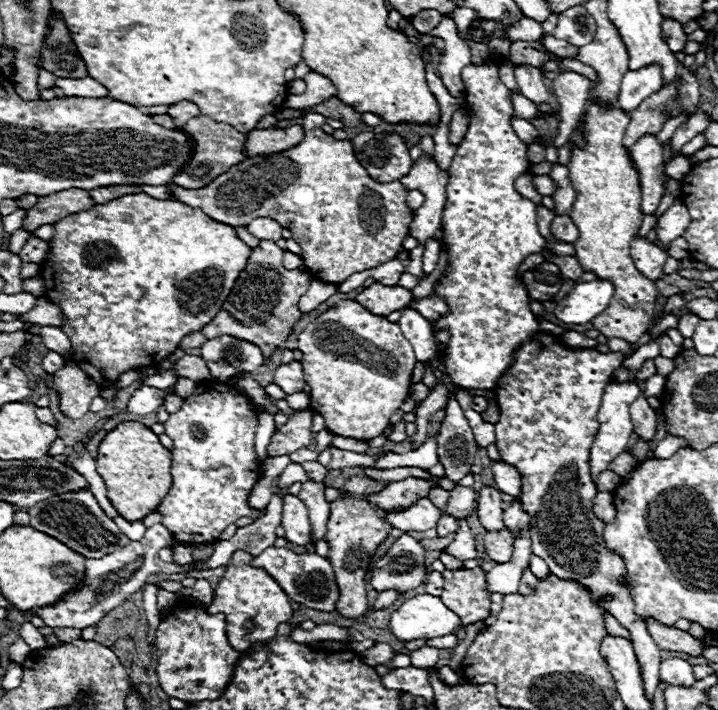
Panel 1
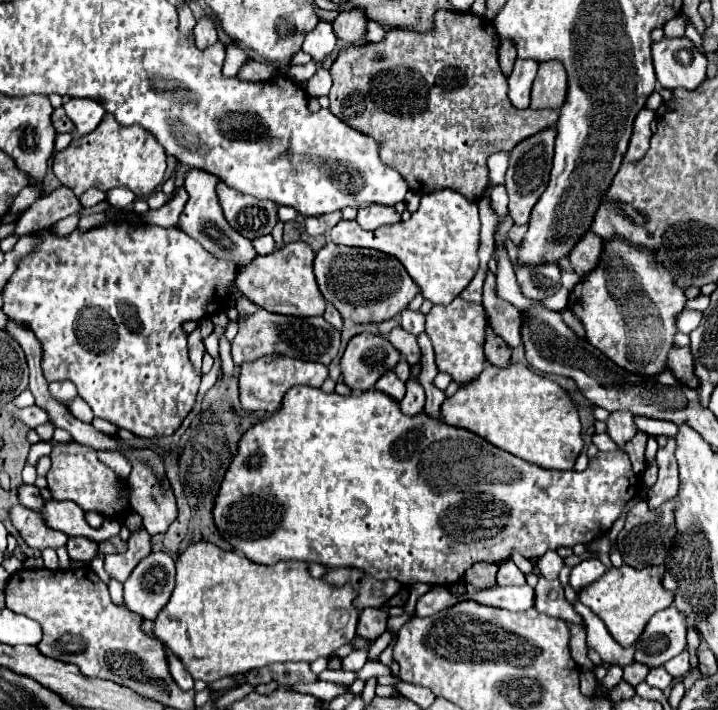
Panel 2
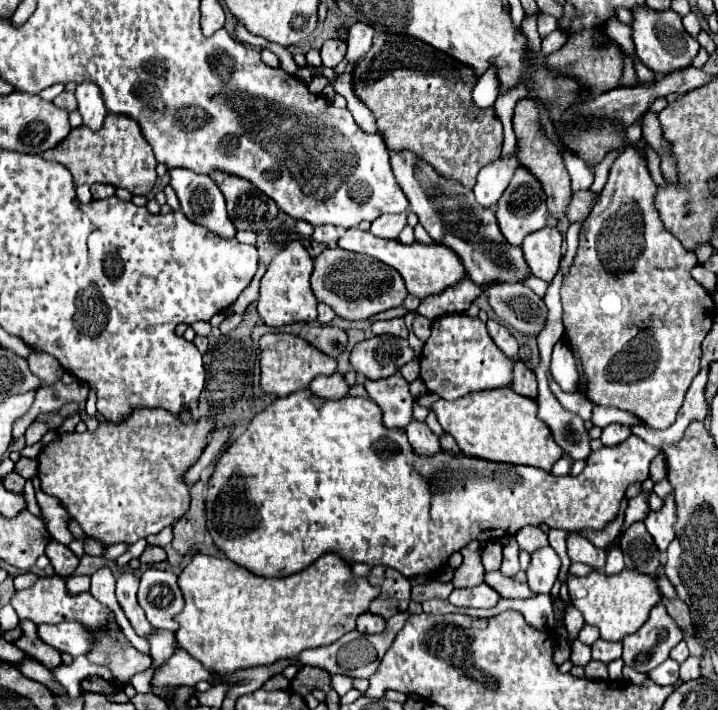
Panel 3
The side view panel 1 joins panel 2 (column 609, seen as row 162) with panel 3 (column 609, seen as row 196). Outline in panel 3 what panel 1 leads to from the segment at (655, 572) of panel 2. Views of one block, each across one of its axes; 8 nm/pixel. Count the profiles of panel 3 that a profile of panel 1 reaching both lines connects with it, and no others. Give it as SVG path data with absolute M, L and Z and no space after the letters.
M596 570L584 578L570 576L568 592L572 604L584 614L586 624L596 626L600 630L600 638L612 642L634 634L648 620L648 614L654 608L654 604L660 602L656 580L652 576L644 576L632 570L622 570L614 576L608 576L602 570Z

